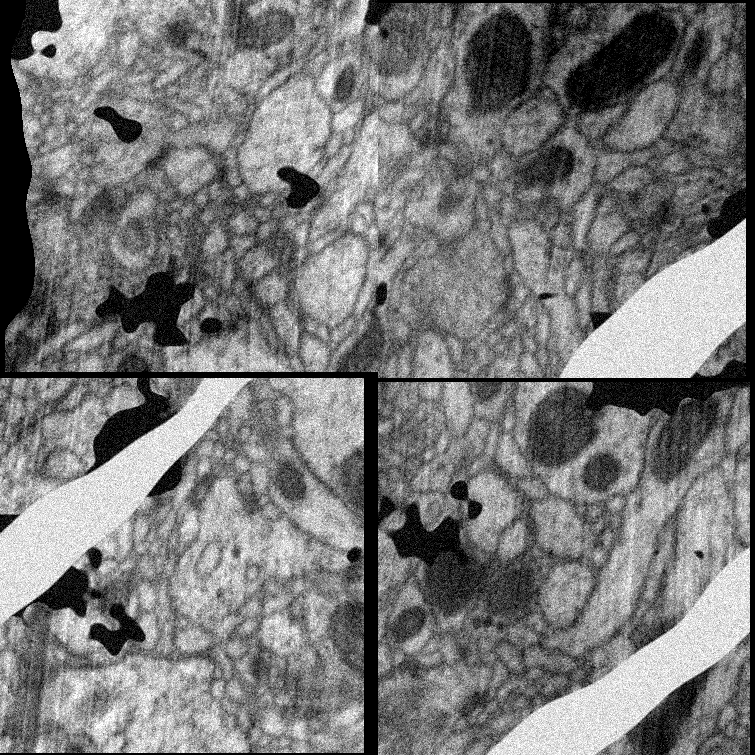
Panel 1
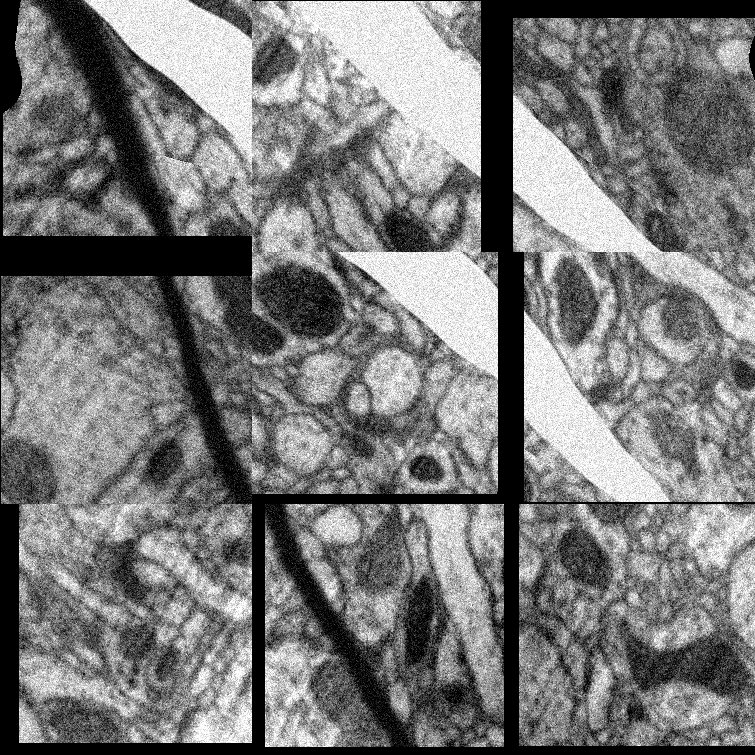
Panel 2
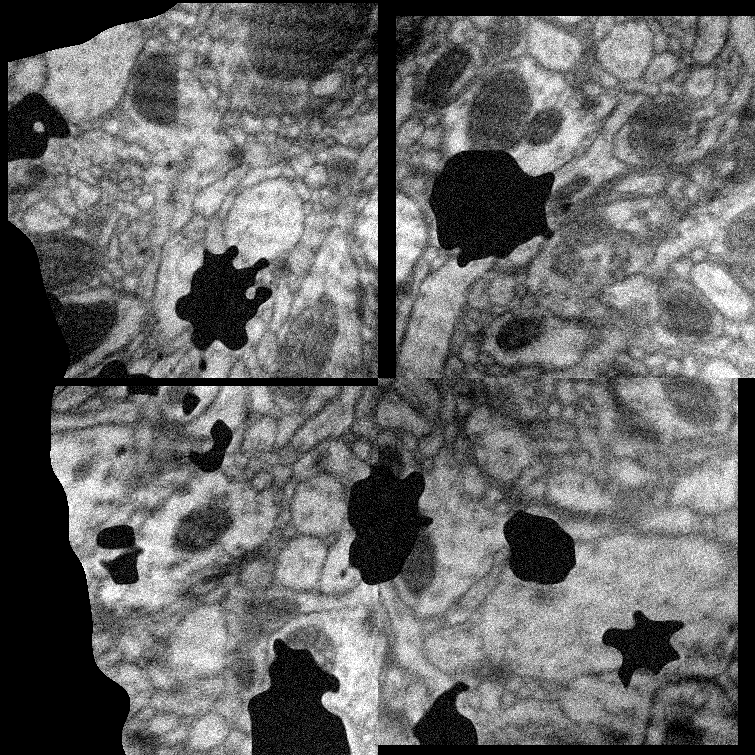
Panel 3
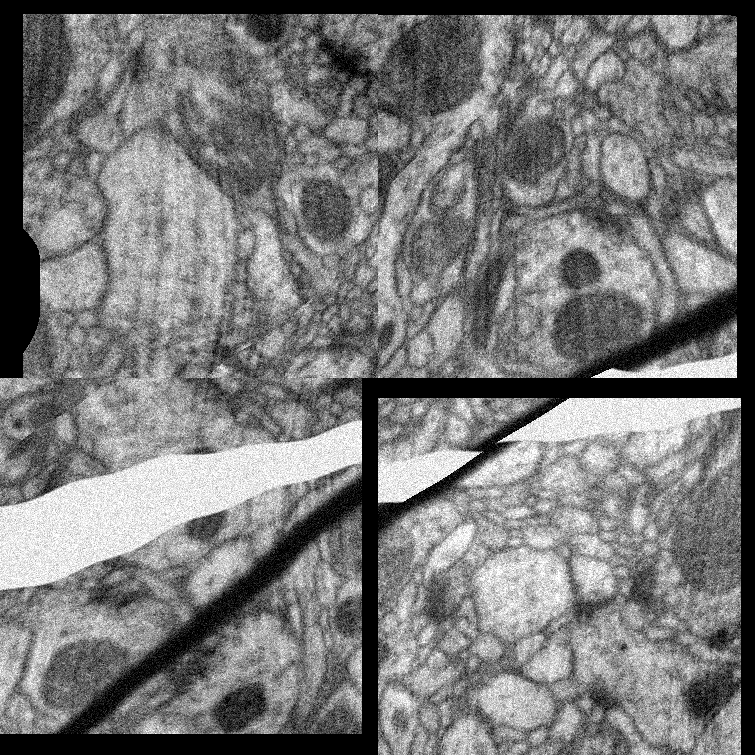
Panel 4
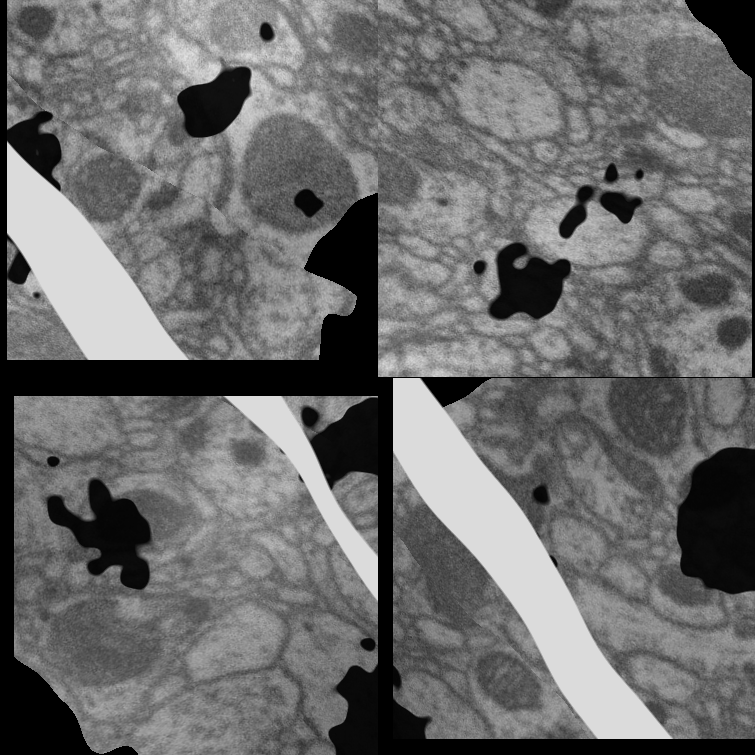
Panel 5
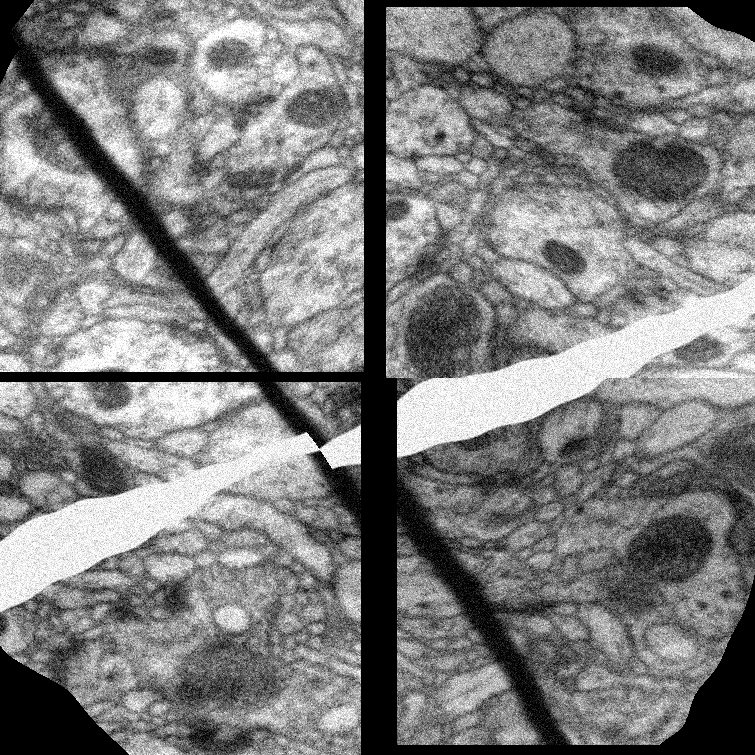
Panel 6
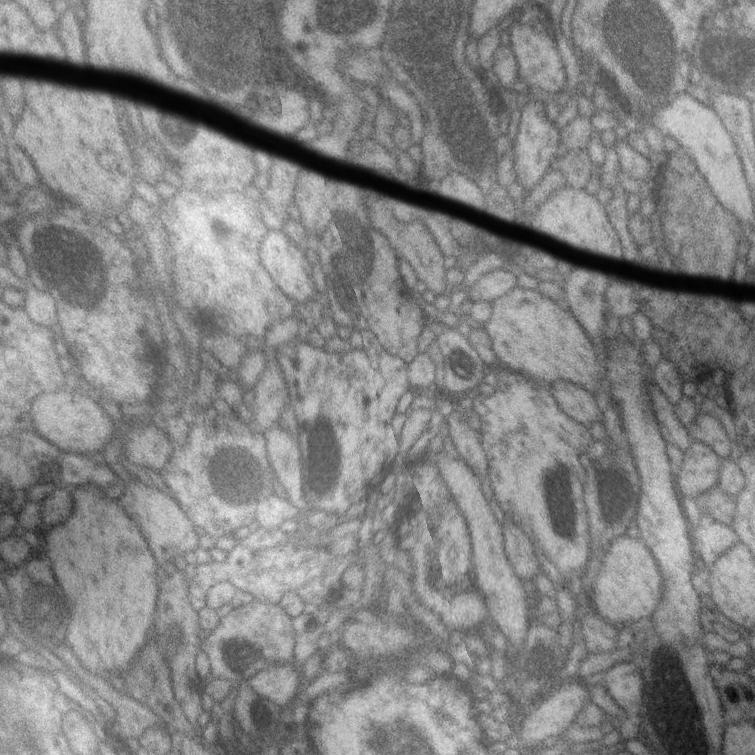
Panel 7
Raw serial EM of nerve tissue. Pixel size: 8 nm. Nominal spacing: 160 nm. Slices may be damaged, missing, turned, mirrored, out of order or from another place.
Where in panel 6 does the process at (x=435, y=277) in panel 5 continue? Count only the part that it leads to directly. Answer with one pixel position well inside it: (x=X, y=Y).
(x=729, y=381)

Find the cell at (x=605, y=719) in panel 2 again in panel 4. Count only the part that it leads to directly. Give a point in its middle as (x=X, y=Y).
(x=555, y=664)

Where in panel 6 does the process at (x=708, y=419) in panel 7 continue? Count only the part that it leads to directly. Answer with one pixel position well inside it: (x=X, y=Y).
(x=65, y=597)

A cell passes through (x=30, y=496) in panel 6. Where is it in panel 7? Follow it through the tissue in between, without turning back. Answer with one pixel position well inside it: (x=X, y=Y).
(x=702, y=466)

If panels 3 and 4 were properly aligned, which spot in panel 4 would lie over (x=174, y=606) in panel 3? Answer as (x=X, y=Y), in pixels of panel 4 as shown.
(x=120, y=725)

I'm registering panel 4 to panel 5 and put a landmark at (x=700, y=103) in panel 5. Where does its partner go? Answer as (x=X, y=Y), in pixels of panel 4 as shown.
(x=719, y=531)

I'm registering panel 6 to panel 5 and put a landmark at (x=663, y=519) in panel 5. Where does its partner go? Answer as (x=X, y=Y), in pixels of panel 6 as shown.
(x=621, y=483)

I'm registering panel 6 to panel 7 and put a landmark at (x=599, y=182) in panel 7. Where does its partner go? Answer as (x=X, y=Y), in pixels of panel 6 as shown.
(x=443, y=627)

